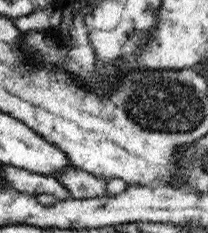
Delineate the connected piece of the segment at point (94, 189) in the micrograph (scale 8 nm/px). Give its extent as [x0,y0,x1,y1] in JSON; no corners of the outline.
[53,166,106,199]

